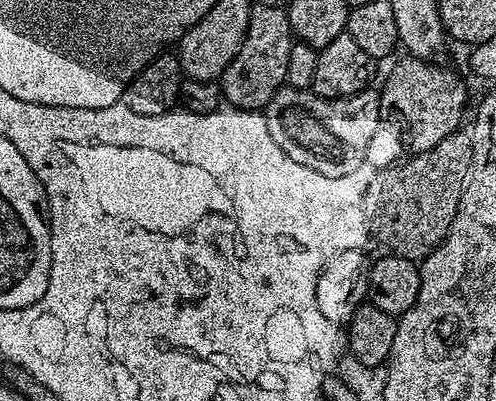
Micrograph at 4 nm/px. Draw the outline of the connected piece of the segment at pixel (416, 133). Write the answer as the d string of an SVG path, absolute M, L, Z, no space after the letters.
M405 58L390 72L386 85L380 88L382 111L402 133L403 145L411 153L432 150L448 134L459 131L462 111L466 108L466 88L454 72L441 68L438 62Z

